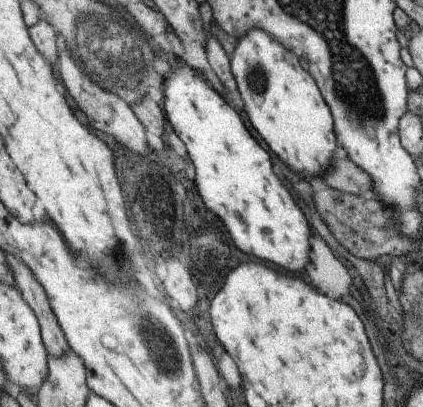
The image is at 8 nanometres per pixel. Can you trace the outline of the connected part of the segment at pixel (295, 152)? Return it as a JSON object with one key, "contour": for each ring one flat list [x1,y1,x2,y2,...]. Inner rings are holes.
{"contour":[[260,28,249,30,235,46,230,56,233,76,245,106,243,112,255,132,273,150,276,159,285,162,295,174,303,178,329,174,337,162,333,152,340,147,336,126,315,78,303,68,299,56]]}

